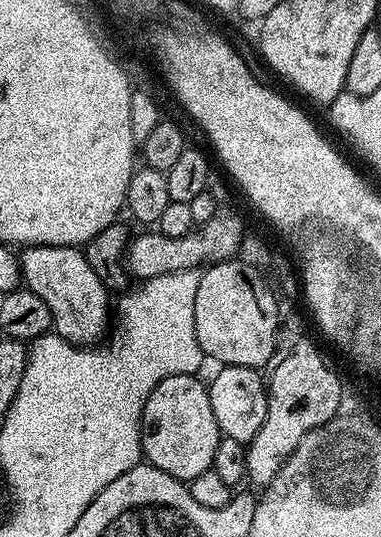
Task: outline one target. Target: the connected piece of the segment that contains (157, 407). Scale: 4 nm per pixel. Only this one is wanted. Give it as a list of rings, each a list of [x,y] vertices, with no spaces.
[[[192,373],[168,375],[168,379],[156,383],[142,412],[142,451],[145,460],[183,483],[188,483],[213,466],[220,440],[207,382],[198,379]]]

